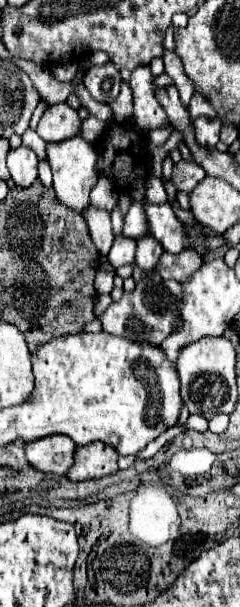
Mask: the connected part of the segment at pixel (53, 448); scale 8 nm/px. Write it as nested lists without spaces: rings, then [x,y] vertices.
[[[53,434],[25,442],[25,456],[33,468],[65,476],[69,464],[73,462],[73,446],[75,444],[73,440],[69,440],[69,436]]]

